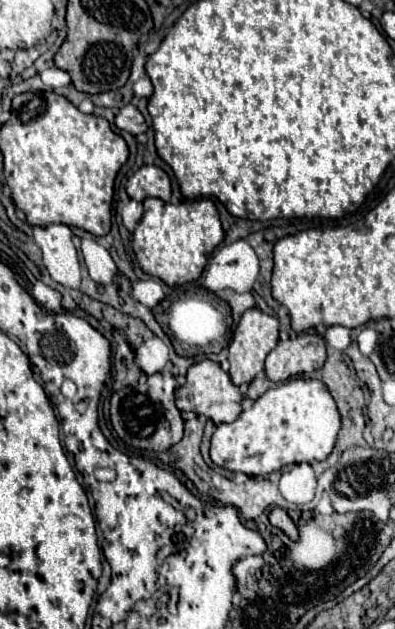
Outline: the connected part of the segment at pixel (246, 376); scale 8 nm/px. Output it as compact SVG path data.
M257 307L247 309L241 315L241 321L239 321L239 325L237 325L235 333L233 333L231 345L229 345L229 363L231 363L229 375L231 375L235 385L251 383L251 379L259 371L263 371L263 361L265 361L267 353L277 345L277 335L279 335L279 321L277 321L277 317L267 315L261 309L257 309Z

